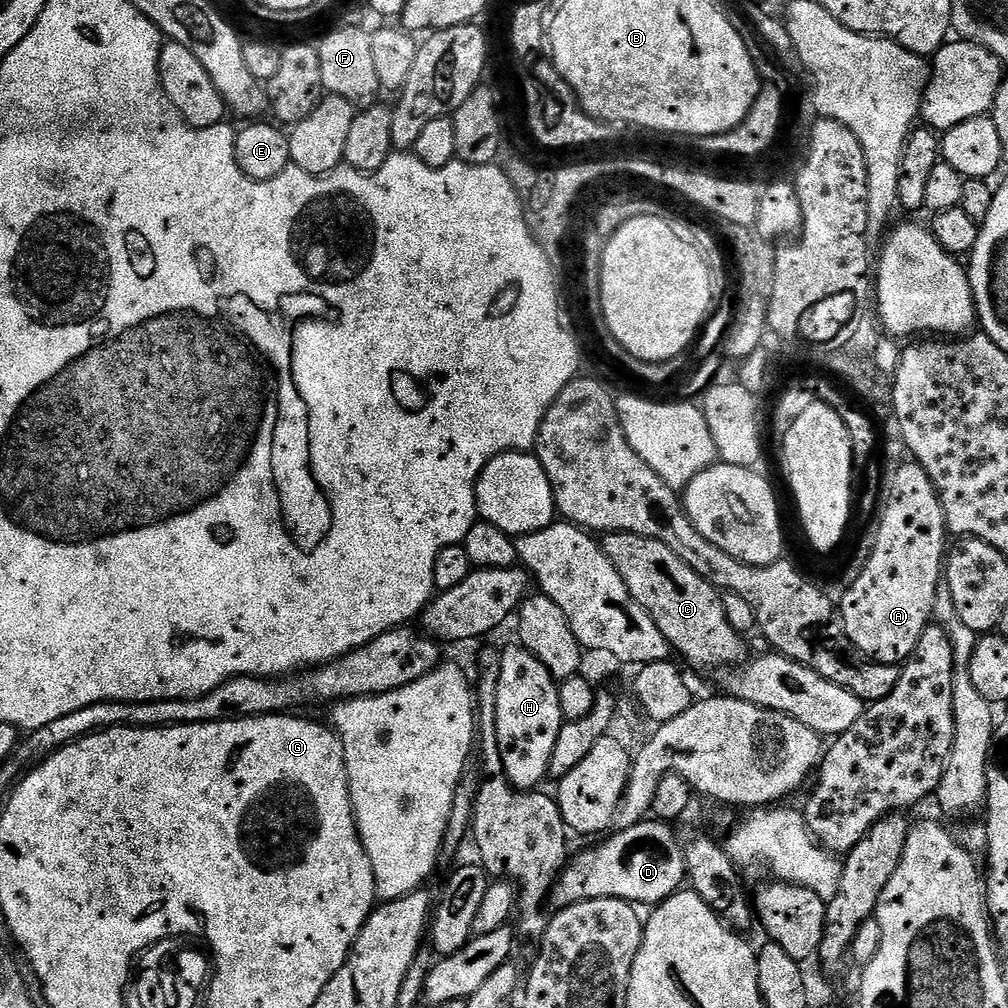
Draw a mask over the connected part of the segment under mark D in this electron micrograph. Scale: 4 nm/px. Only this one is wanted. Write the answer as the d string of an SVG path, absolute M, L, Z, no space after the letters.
M645 818L634 826L619 829L617 836L609 835L609 840L593 852L573 855L552 888L551 907L559 910L598 898L626 900L633 906L655 906L669 900L681 891L688 874L682 840L672 833L672 828L671 823Z

